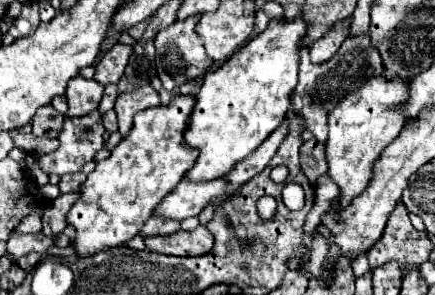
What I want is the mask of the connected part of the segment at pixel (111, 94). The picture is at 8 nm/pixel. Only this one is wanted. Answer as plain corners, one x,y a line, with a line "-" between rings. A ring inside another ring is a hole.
114,84
106,86
106,90
104,90
104,96
102,96
102,102
100,102
100,108
98,108
98,112
102,112
102,116
114,108
116,94
118,94
118,88
116,88

